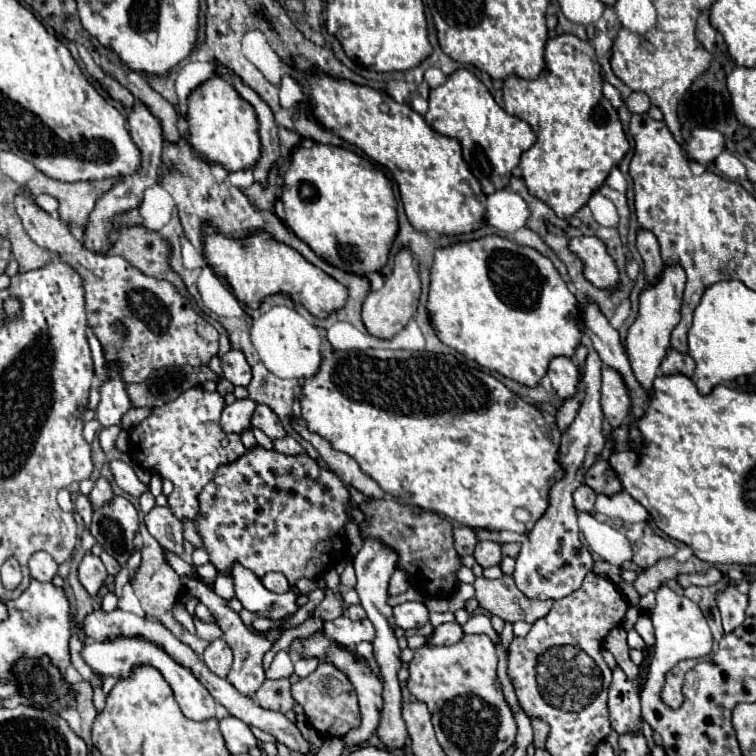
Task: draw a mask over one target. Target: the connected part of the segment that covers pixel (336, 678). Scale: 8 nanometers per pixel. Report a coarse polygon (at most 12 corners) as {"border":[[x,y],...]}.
{"border":[[321,662],[293,698],[323,738],[361,724],[343,672]]}

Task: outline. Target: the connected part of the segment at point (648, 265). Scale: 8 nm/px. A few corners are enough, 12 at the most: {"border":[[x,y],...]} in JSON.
{"border":[[637,230],[637,250],[647,282],[663,270],[657,238]]}

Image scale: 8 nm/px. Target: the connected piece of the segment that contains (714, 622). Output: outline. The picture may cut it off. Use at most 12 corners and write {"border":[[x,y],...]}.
{"border":[[729,576],[711,586],[691,586],[683,594],[709,620],[715,644],[723,636],[717,594],[727,590]]}

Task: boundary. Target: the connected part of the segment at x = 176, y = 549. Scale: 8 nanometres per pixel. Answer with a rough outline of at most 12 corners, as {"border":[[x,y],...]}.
{"border":[[169,508],[145,516],[147,530],[173,554],[183,554],[181,522]]}

